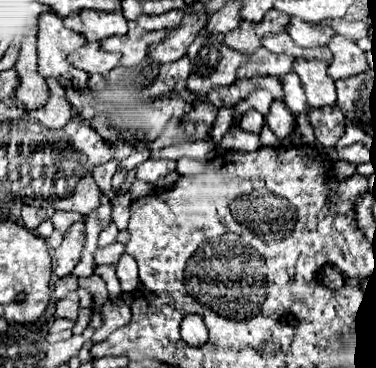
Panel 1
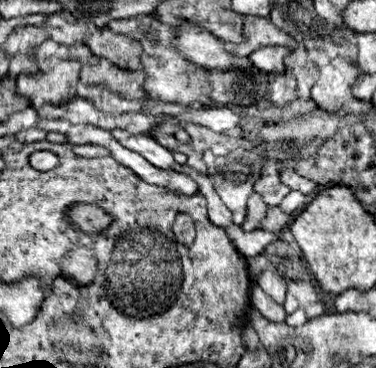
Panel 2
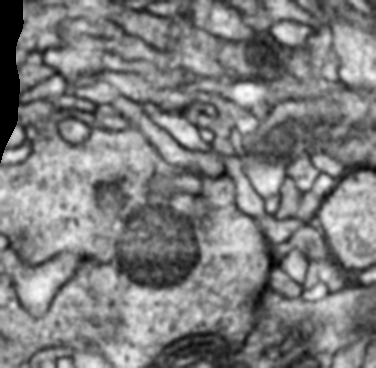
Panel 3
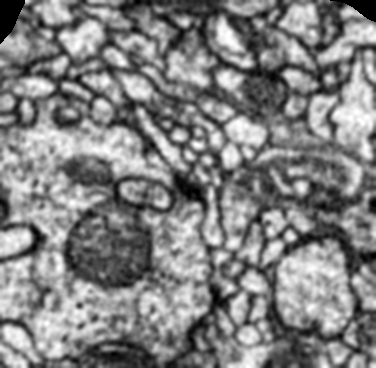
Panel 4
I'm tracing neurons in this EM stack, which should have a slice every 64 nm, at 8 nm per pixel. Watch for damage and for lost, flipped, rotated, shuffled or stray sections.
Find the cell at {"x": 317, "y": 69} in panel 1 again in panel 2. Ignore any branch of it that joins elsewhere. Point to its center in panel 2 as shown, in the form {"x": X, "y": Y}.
{"x": 62, "y": 85}

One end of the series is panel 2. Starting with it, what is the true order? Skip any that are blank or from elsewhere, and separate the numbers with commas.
2, 3, 4, 1

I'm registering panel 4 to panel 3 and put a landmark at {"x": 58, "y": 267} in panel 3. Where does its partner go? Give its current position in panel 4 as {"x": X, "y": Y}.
{"x": 9, "y": 239}

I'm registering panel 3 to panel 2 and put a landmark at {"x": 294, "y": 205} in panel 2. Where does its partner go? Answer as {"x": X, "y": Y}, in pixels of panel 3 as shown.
{"x": 322, "y": 190}

